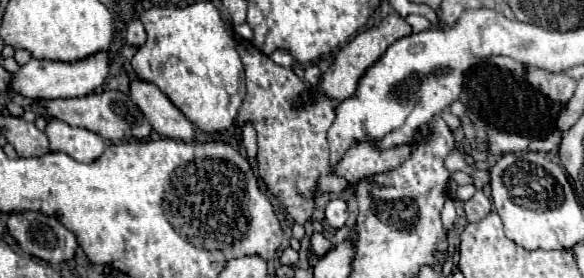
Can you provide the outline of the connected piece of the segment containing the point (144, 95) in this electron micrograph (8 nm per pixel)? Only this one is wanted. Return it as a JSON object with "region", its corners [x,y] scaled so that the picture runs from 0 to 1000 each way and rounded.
{"region":[[[243,284],[223,299],[223,349],[257,435],[260,464],[288,500],[329,507],[336,471],[329,442],[295,378],[295,363],[264,306]]]}

